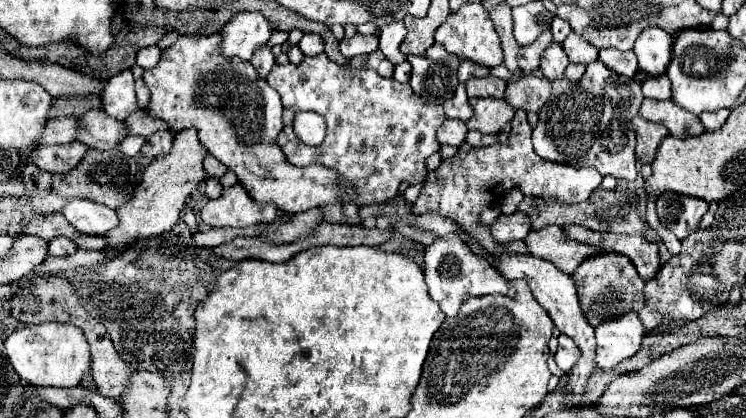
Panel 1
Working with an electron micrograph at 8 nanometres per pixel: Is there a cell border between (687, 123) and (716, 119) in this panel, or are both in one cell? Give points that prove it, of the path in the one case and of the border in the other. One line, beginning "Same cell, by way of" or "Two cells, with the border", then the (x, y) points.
Two cells, with the border (699, 116), (701, 122), (703, 123), (703, 126), (705, 126), (706, 128), (706, 131)

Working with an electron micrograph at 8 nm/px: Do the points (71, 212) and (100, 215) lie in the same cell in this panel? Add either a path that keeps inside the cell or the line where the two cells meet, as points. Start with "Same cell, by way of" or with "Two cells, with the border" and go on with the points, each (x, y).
Same cell, by way of (86, 211)

